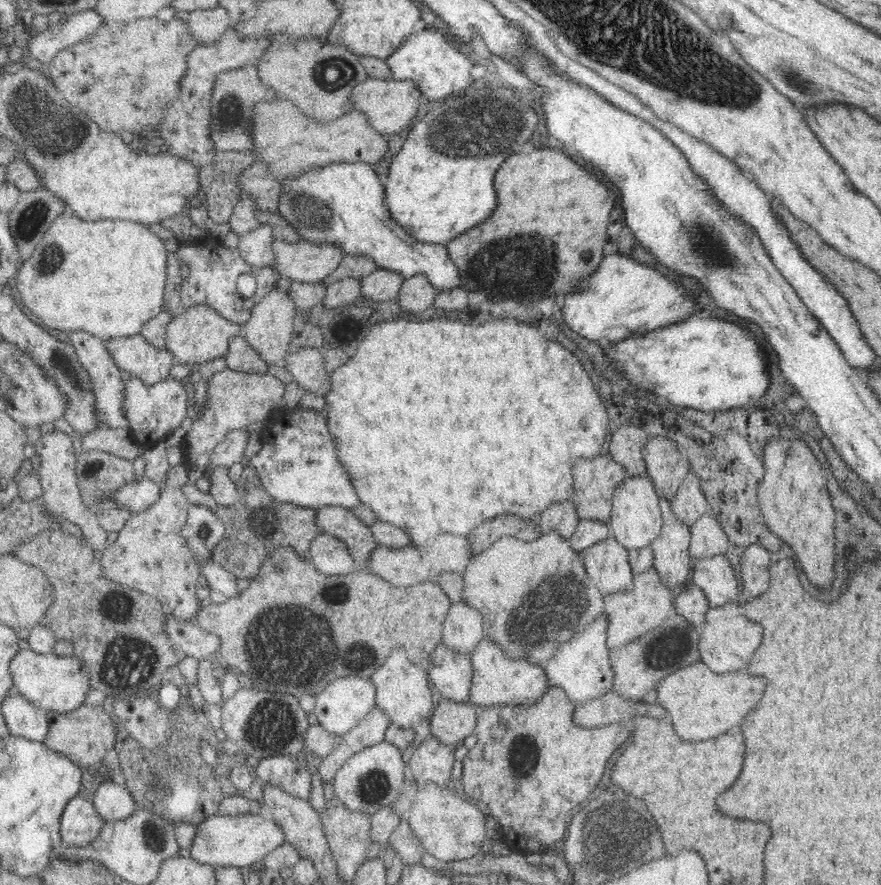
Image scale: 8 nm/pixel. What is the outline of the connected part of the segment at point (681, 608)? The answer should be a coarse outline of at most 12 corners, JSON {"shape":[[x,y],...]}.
{"shape":[[692,585],[674,598],[675,611],[691,628],[706,622],[708,599]]}

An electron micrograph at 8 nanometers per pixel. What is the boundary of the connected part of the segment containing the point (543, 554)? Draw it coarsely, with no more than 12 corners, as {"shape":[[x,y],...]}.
{"shape":[[556,531],[502,535],[461,602],[508,657],[545,663],[604,612]]}

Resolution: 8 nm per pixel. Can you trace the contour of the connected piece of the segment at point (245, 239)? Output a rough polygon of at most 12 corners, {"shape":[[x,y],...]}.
{"shape":[[271,226],[239,236],[238,251],[256,268],[274,266]]}

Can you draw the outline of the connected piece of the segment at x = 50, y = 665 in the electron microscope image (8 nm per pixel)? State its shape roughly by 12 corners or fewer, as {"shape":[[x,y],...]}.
{"shape":[[18,650],[8,662],[19,695],[44,711],[84,706],[84,659]]}

